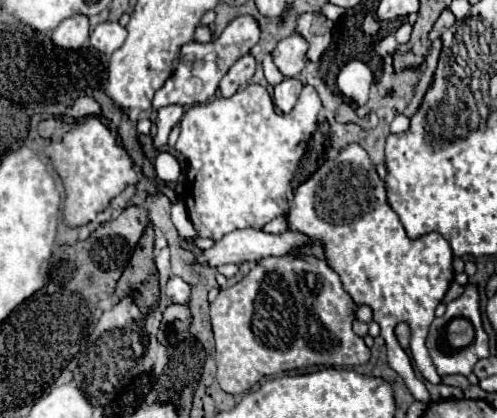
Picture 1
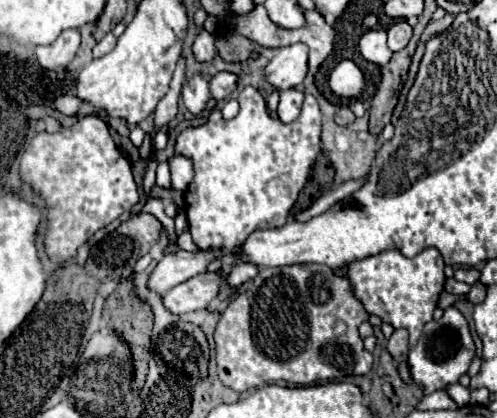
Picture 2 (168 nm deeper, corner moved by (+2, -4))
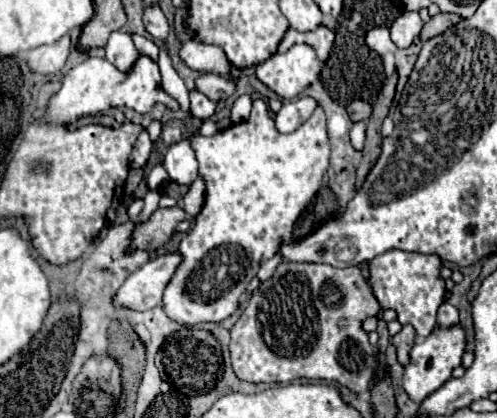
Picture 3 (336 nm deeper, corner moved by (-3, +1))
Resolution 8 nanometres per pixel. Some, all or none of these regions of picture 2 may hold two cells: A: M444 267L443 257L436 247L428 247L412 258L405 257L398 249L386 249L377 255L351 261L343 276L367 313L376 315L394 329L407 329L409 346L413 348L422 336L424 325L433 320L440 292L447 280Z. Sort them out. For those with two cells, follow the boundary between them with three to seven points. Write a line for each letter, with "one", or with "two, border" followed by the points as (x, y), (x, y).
A: one

